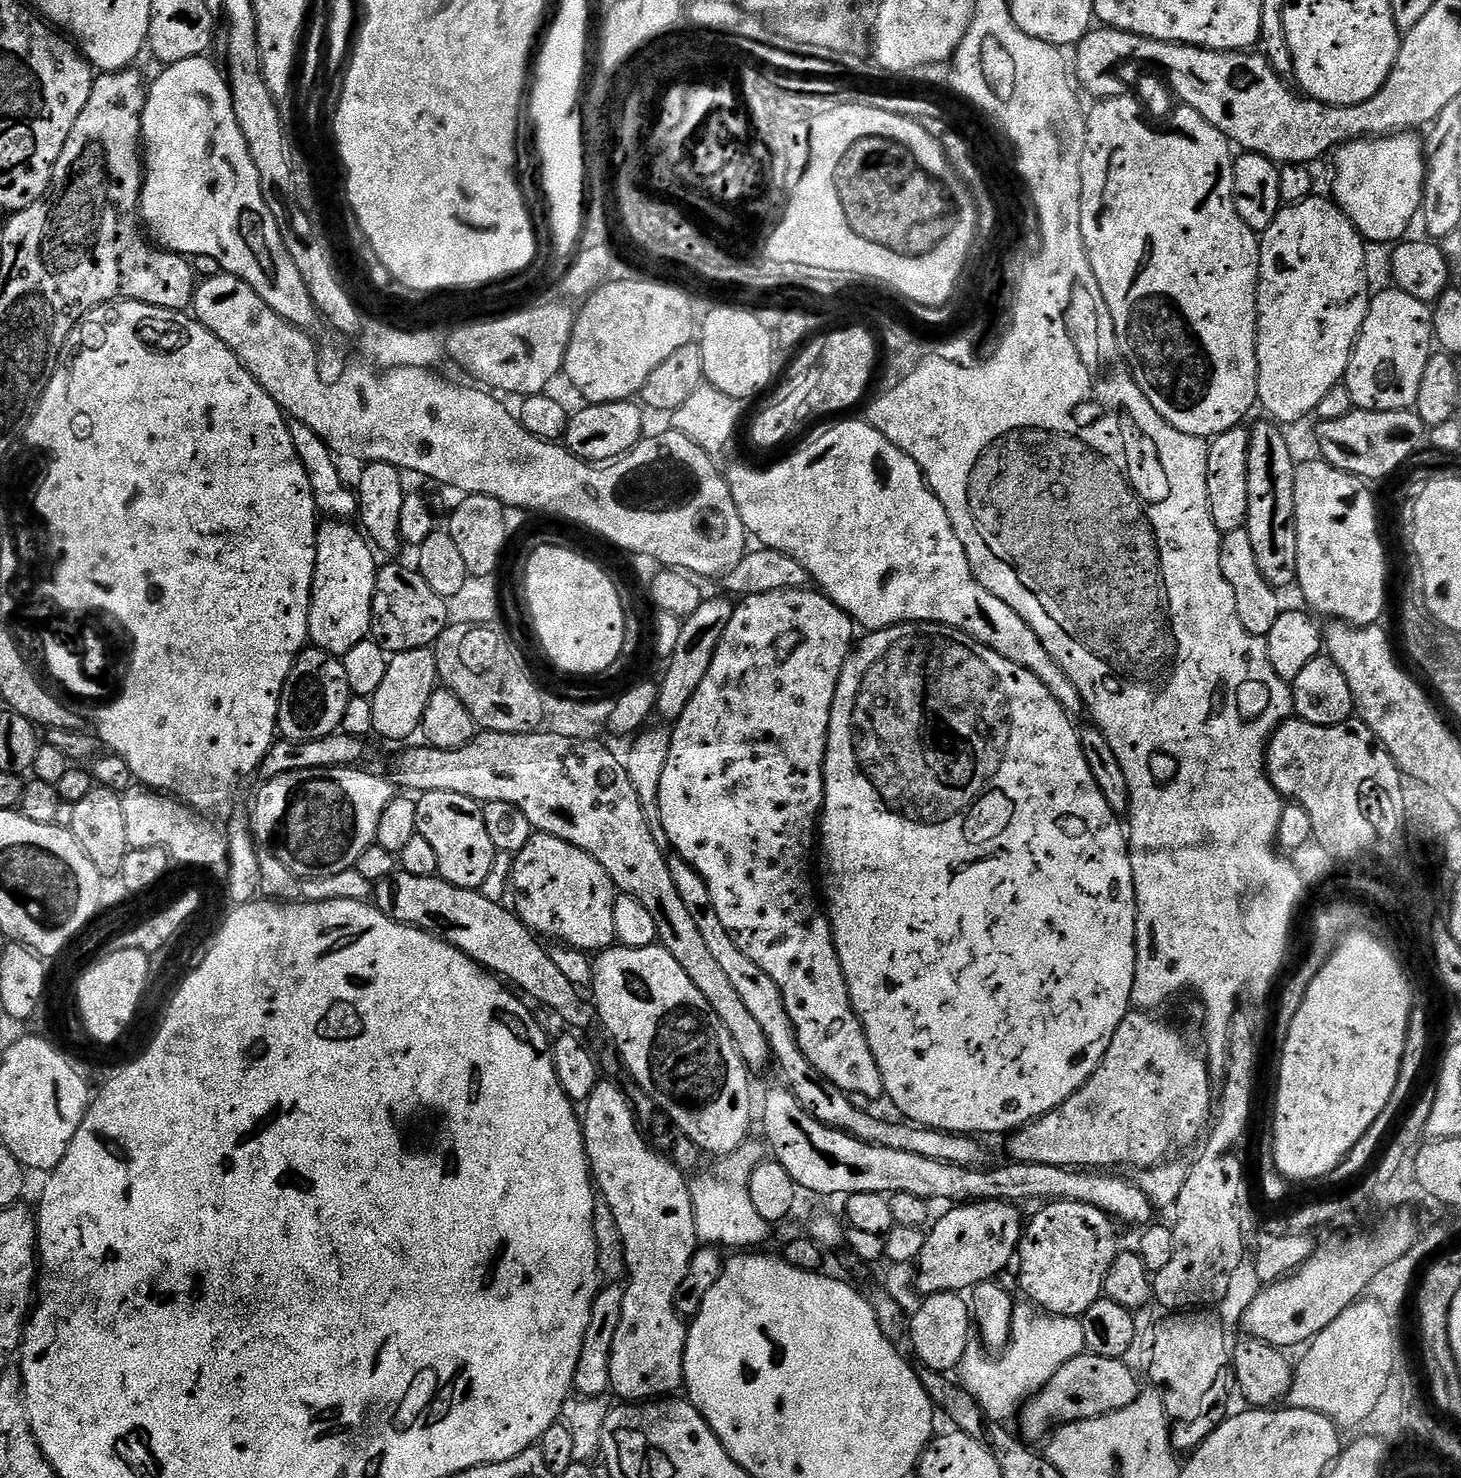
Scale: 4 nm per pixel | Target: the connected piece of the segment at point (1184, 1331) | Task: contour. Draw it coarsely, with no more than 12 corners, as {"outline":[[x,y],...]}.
{"outline":[[1181,1310],[1150,1336],[1172,1447],[1226,1418],[1230,1332]]}

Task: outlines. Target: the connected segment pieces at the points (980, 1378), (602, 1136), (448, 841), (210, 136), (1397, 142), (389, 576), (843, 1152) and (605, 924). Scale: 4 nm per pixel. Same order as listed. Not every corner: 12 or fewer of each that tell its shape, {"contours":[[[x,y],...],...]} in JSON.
{"contours":[[[1013,1310],[1001,1360],[976,1342],[959,1383],[1008,1422],[1085,1351],[1079,1319]],[[608,1078],[588,1167],[628,1280],[611,1391],[684,1388],[676,1295],[698,1247],[689,1177]],[[416,800],[440,879],[483,889],[497,850],[481,801]],[[169,64],[140,119],[138,215],[309,334],[232,89]],[[1415,131],[1335,149],[1334,199],[1365,241],[1409,235],[1425,185]],[[415,571],[376,573],[370,636],[389,654],[435,645],[445,597]],[[786,1086],[764,1136],[797,1189],[1069,1200],[1148,1226],[1139,1183],[1092,1170],[954,1166],[815,1120]],[[536,832],[512,861],[514,911],[541,937],[617,943],[616,884]]]}

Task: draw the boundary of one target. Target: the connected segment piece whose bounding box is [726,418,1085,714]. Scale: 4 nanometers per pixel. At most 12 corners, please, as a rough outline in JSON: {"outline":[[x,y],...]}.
{"outline":[[867,419],[726,479],[864,630],[945,624],[1085,707]]}

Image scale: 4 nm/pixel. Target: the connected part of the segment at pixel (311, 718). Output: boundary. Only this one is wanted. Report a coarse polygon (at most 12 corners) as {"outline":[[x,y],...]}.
{"outline":[[308,646],[282,690],[286,740],[337,731],[350,699],[343,659]]}

